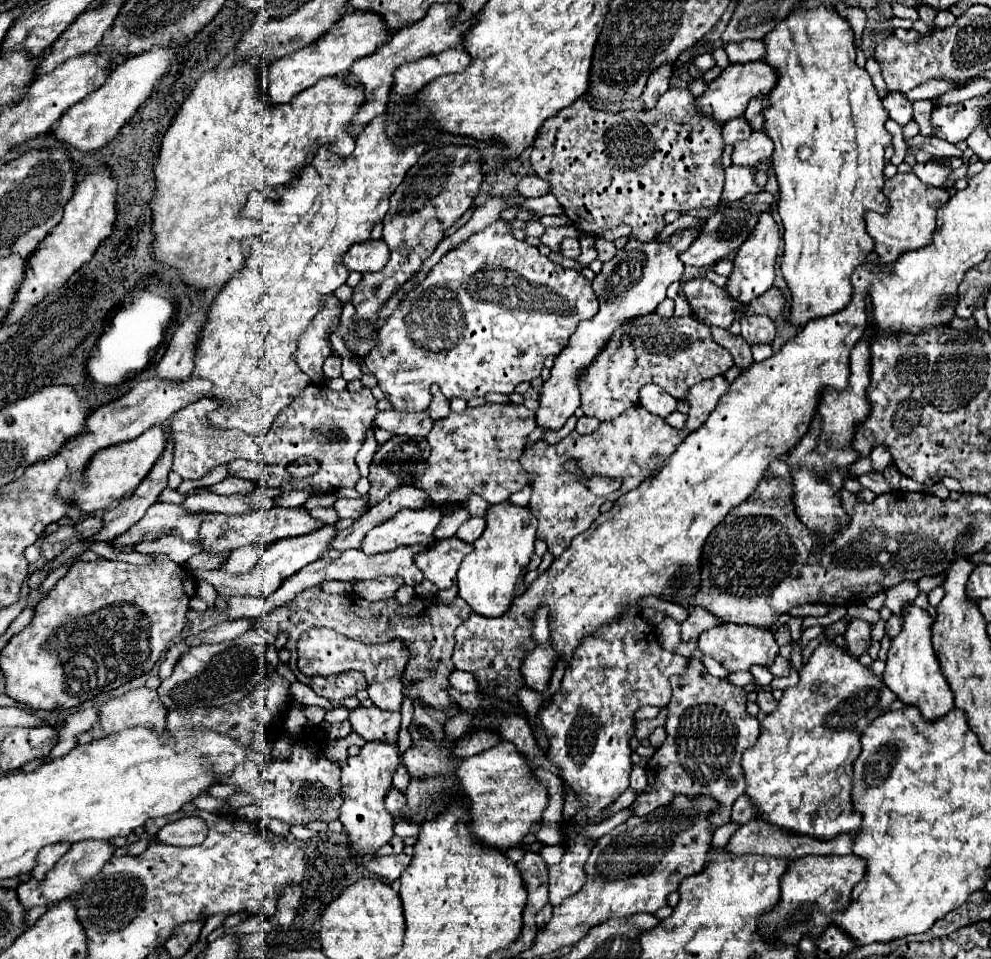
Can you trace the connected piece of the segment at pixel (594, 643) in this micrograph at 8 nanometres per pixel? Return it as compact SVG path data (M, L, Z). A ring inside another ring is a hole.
M640 615L620 623L612 623L600 631L600 635L590 635L576 651L576 659L566 669L560 691L538 711L542 729L550 741L548 755L562 769L564 775L564 819L570 823L568 833L576 833L576 823L598 823L602 809L614 803L628 789L628 775L632 771L632 747L630 739L636 729L636 711L644 705L666 705L670 701L670 677L680 675L688 669L688 657L666 651L656 639L656 627L646 623Z

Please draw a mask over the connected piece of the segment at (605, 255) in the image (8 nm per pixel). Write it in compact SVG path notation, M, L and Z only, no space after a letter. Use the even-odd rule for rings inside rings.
M596 239L596 251L598 251L598 259L600 259L600 261L608 261L608 259L612 259L612 255L616 253L616 247L614 247L614 243L610 243L610 241Z

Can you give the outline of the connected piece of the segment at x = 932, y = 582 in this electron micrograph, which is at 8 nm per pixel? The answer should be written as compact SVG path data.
M946 573L938 576L923 576L917 582L916 585L921 591L929 592L935 587L942 586L946 578Z

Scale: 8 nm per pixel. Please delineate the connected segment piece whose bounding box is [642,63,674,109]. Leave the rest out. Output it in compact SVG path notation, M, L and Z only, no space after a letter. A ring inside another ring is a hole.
M664 63L664 65L660 65L658 69L654 69L654 71L650 73L648 83L646 83L646 87L644 87L644 93L642 93L642 101L646 103L646 109L648 109L648 107L654 107L654 105L656 105L656 99L658 99L662 93L666 93L668 83L670 83L670 79L672 79L672 69L674 69L672 63Z

